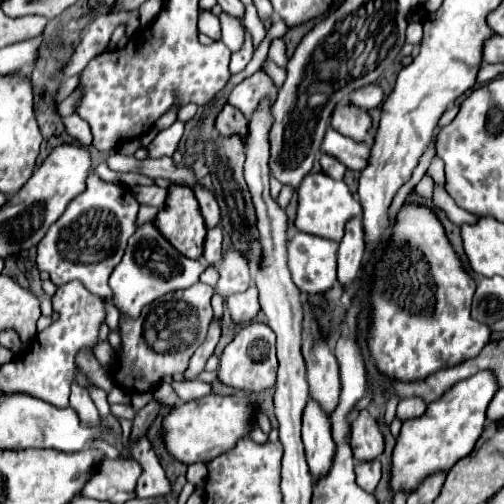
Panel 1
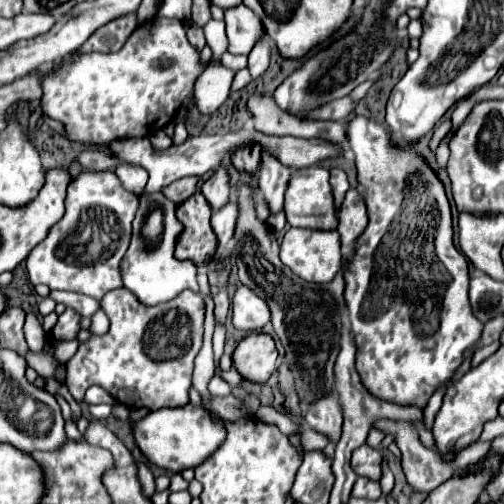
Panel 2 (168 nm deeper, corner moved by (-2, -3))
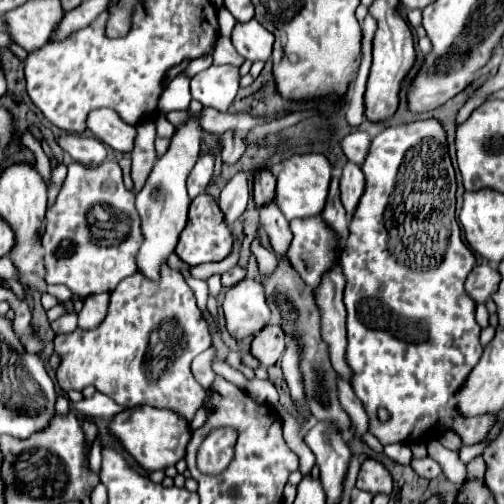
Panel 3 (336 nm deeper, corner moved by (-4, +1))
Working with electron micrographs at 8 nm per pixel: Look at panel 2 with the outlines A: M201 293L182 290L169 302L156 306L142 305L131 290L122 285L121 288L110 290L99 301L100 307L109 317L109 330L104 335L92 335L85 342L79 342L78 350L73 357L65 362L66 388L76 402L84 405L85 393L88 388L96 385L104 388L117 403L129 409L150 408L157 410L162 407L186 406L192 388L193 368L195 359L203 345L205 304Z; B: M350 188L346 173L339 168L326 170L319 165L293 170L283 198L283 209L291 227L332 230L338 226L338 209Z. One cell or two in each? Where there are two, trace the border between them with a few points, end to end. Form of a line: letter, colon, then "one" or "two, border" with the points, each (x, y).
A: one
B: two, border (329, 171), (328, 182), (334, 206), (337, 209)

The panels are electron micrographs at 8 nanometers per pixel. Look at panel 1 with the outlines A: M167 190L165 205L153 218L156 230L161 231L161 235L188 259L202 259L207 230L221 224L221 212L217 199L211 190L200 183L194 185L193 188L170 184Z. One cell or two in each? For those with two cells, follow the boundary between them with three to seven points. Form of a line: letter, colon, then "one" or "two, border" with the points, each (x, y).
A: two, border (193, 188), (199, 212), (207, 229)

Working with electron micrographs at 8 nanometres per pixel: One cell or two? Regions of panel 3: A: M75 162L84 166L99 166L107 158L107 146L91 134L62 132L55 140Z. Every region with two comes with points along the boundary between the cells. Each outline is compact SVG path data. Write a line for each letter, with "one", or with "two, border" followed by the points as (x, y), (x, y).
A: one

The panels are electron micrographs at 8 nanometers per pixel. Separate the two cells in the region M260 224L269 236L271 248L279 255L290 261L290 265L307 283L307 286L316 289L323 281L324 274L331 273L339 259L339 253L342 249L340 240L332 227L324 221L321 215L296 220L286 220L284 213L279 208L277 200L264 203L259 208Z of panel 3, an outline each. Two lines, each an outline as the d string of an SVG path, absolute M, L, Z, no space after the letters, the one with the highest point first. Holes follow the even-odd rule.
M277 200L264 203L259 208L259 218L265 234L269 236L271 248L279 257L285 257L292 232L289 229L289 220L286 220L283 211L280 210Z
M321 215L291 220L289 221L289 229L292 236L288 249L285 251L285 258L290 261L290 265L300 274L307 286L316 289L323 281L324 274L331 273L332 267L339 259L339 253L342 249L340 240Z

